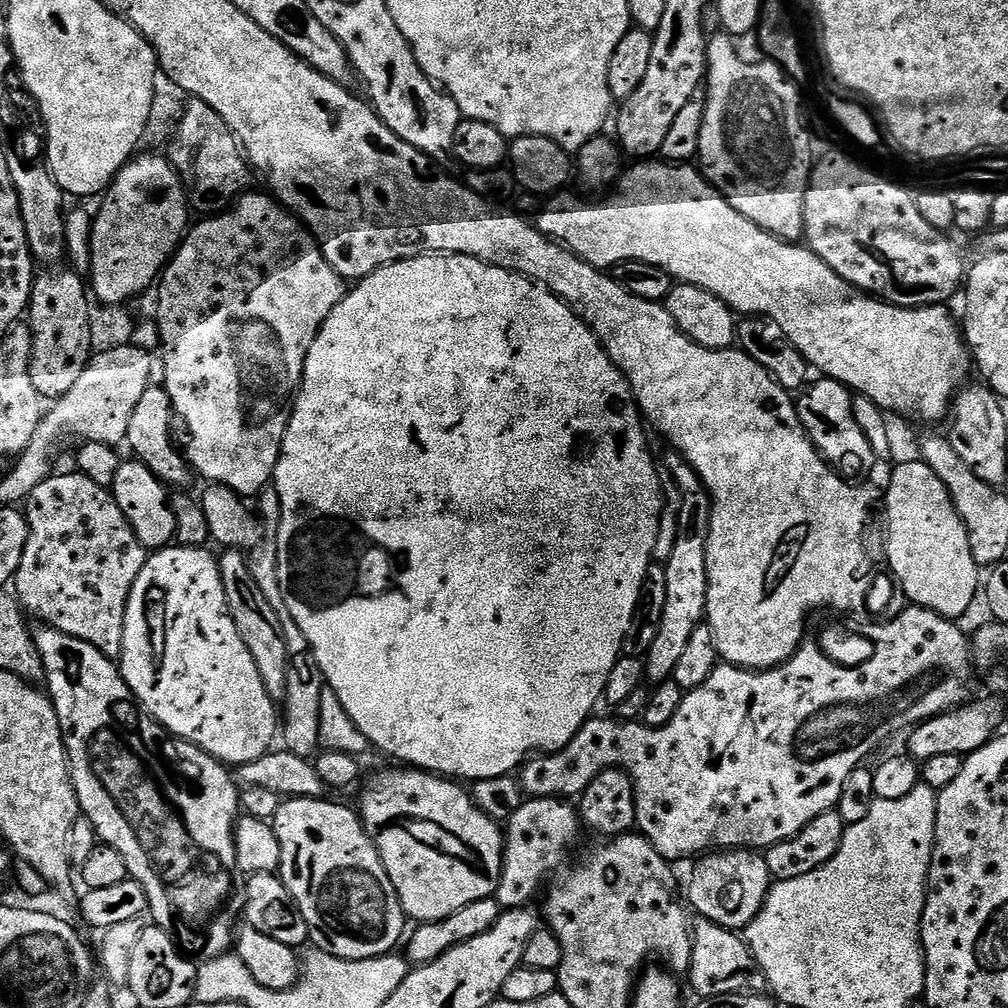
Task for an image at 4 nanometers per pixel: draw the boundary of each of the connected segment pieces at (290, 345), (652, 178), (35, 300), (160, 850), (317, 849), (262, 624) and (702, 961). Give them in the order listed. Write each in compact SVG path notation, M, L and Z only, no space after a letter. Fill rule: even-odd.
M251 192L241 195L223 214L201 219L199 221L201 224L196 229L193 227L181 239L174 255L159 277L160 297L156 300L156 324L160 327L160 344L164 347L162 387L169 394L173 413L179 419L180 416L184 419L184 424L192 435L188 440L188 452L186 450L188 467L197 477L200 475L204 482L226 486L237 492L241 498L249 498L248 496L252 495L255 497L273 483L286 426L292 417L290 405L293 403L301 380L304 379L304 367L306 358L310 354L310 346L314 346L314 338L318 338L326 318L330 318L334 306L342 302L346 291L344 277L339 276L334 266L330 266L330 262L326 262L320 245L299 219L285 211L271 195L259 196L258 193Z
M656 162L633 163L636 165L628 173L625 174L624 172L619 177L618 183L615 185L615 188L617 187L616 193L609 200L602 201L601 204L579 204L574 197L564 196L568 194L553 195L545 203L549 204L541 210L540 217L535 217L534 223L536 227L540 229L540 233L544 236L548 236L551 240L563 244L565 248L575 252L581 260L586 261L587 264L593 264L594 267L601 270L612 270L616 265L624 264L628 261L646 263L668 272L673 281L682 284L693 284L699 288L706 289L707 292L714 294L718 298L722 298L722 302L726 302L726 306L741 317L759 316L771 320L772 323L782 329L782 336L785 336L802 353L809 365L815 371L816 368L820 371L817 373L821 377L837 380L838 383L846 385L853 393L870 398L879 408L884 409L885 413L909 412L912 416L920 415L924 420L940 420L943 416L947 417L949 415L950 405L961 384L964 382L962 380L968 374L970 353L962 335L961 325L958 323L957 317L955 320L947 312L949 310L947 307L931 304L929 308L899 308L897 304L890 304L888 301L881 300L867 292L861 292L860 289L855 288L850 282L842 279L825 260L818 258L811 248L801 246L796 242L780 240L778 237L770 235L766 230L762 230L754 222L742 218L742 214L738 214L738 210L734 210L734 206L730 206L730 202L726 202L726 198L709 185L699 167L689 166L684 162L652 163Z
M44 270L35 277L32 299L28 302L26 323L32 332L32 357L30 358L30 382L41 398L55 402L73 389L74 382L86 370L93 357L90 342L90 292L75 270Z
M36 626L31 629L31 633L32 637L34 638L34 642L38 646L38 654L40 655L40 657L42 658L42 662L44 663L46 685L48 684L48 688L46 687L46 692L51 699L54 710L58 714L58 722L60 723L62 738L64 739L64 748L68 752L68 770L72 773L72 785L74 786L76 797L78 798L78 802L80 803L80 810L83 819L89 820L92 823L92 829L96 832L99 843L101 845L113 848L114 850L118 850L118 854L122 854L122 858L126 862L126 870L128 871L129 877L131 877L131 879L137 880L139 884L141 884L142 887L146 890L146 898L148 899L147 911L150 913L150 916L152 912L153 918L156 919L153 920L155 927L162 929L162 931L166 933L169 933L172 939L176 941L181 952L187 954L189 957L192 958L197 958L196 956L200 956L199 958L203 958L204 960L212 960L216 956L225 955L225 953L227 953L230 948L230 929L233 927L232 899L234 899L235 896L238 896L238 888L236 892L236 876L238 877L238 869L236 867L236 838L234 835L234 829L236 827L236 821L242 812L240 805L240 796L242 792L241 789L238 787L237 781L234 779L233 773L231 776L231 774L228 773L231 771L229 771L229 769L225 767L225 765L221 763L221 761L215 760L209 752L203 752L202 749L200 749L200 747L196 744L191 744L191 742L189 742L188 740L180 740L176 736L173 736L172 733L165 730L162 725L157 724L156 721L153 720L147 712L141 710L138 707L137 701L133 699L130 686L126 681L124 681L124 676L120 672L117 661L115 659L108 657L106 654L102 654L94 646L90 646L86 642L82 642L81 640L79 640L78 638L74 638L70 634L62 634L62 630L58 630L57 628Z
M288 798L276 812L274 827L280 847L278 875L306 922L309 941L319 951L343 960L389 955L400 935L401 940L405 935L406 917L359 815L344 804L331 804L328 798Z
M224 550L219 553L218 559L222 590L226 590L226 602L234 618L234 626L238 626L238 634L242 634L242 642L246 642L246 650L250 650L250 658L254 658L254 666L258 666L258 674L262 674L262 682L273 701L283 701L288 690L290 653L282 634L282 626L278 623L270 602L266 602L266 594L258 590L254 574L250 574L249 557L240 550Z
M699 914L691 917L690 927L692 930L692 957L686 979L692 983L697 997L764 992L768 988L768 979L766 974L762 974L762 966L758 966L754 954L739 931L724 928Z

